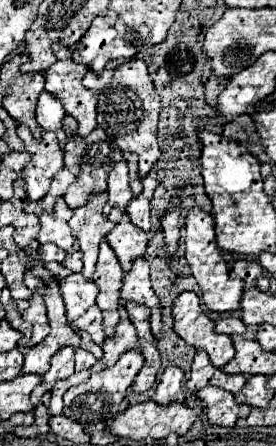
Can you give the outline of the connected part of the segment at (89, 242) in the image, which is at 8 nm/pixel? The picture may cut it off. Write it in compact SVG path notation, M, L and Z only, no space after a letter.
M107 194L93 196L85 206L75 208L73 218L69 220L69 226L73 230L73 236L79 242L79 248L83 252L83 262L89 264L97 262L97 248L105 234L113 230L113 222L109 222L103 216L103 206L107 202Z

